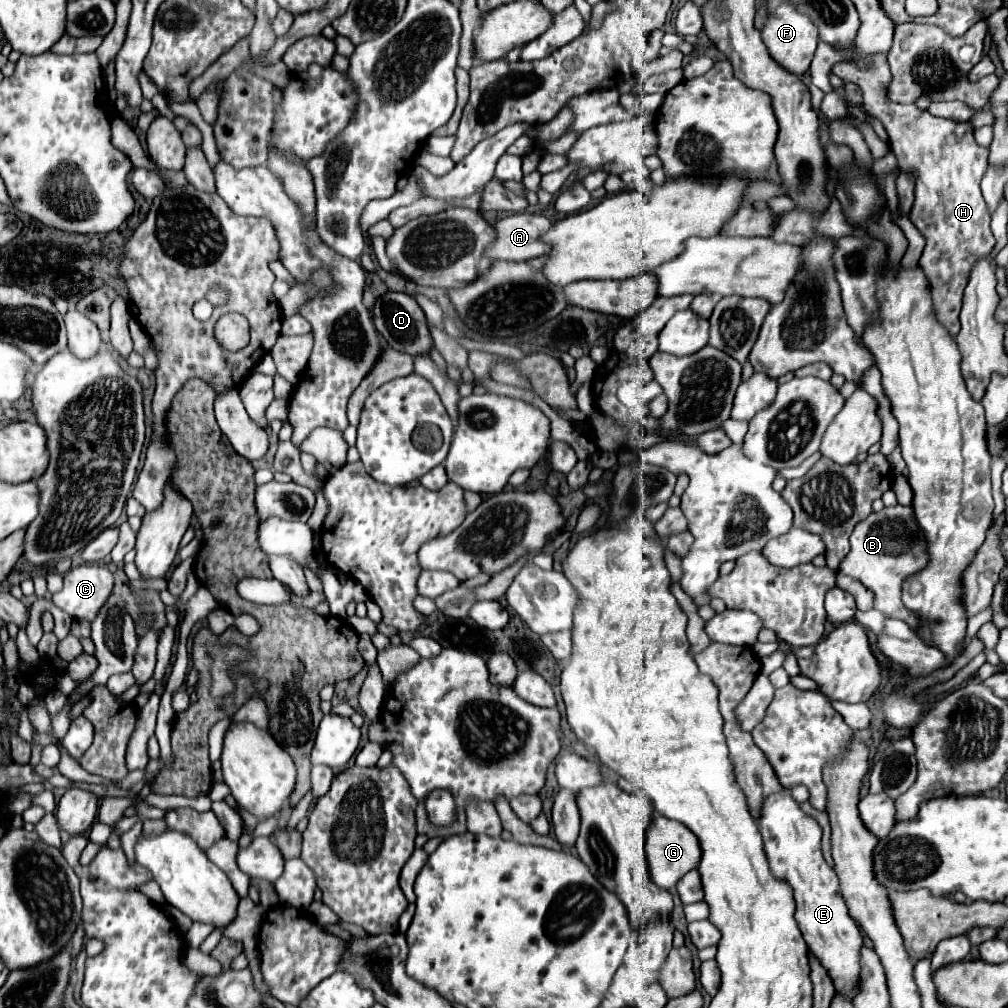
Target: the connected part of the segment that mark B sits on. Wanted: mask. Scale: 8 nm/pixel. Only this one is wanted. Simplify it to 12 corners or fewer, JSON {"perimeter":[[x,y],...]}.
{"perimeter":[[914,508],[872,512],[850,536],[840,574],[874,608],[912,628],[902,584],[930,556]]}

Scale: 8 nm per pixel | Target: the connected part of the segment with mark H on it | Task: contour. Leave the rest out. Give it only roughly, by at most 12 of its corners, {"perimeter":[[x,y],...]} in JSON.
{"perimeter":[[884,52],[862,88],[900,168],[918,170],[910,220],[934,314],[960,330],[972,266],[994,246],[972,122],[886,100]]}

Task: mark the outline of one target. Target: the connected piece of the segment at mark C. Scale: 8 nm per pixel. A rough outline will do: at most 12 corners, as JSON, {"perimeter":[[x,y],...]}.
{"perimeter":[[72,566],[52,602],[92,622],[114,588],[106,566]]}

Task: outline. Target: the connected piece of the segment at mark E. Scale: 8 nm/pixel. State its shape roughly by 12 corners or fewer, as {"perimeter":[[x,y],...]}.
{"perimeter":[[788,788],[758,830],[796,922],[840,994],[854,998],[860,926],[820,848],[822,828]]}

